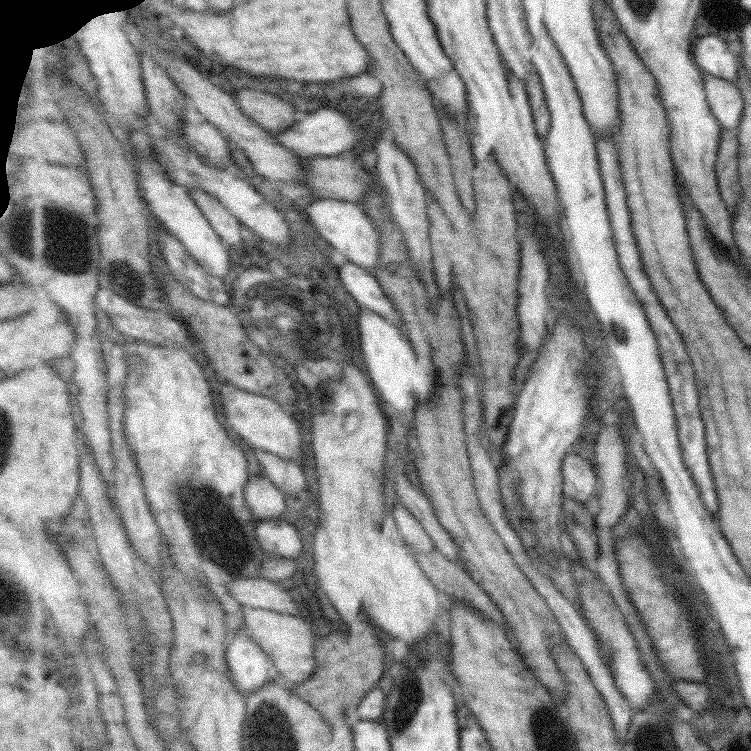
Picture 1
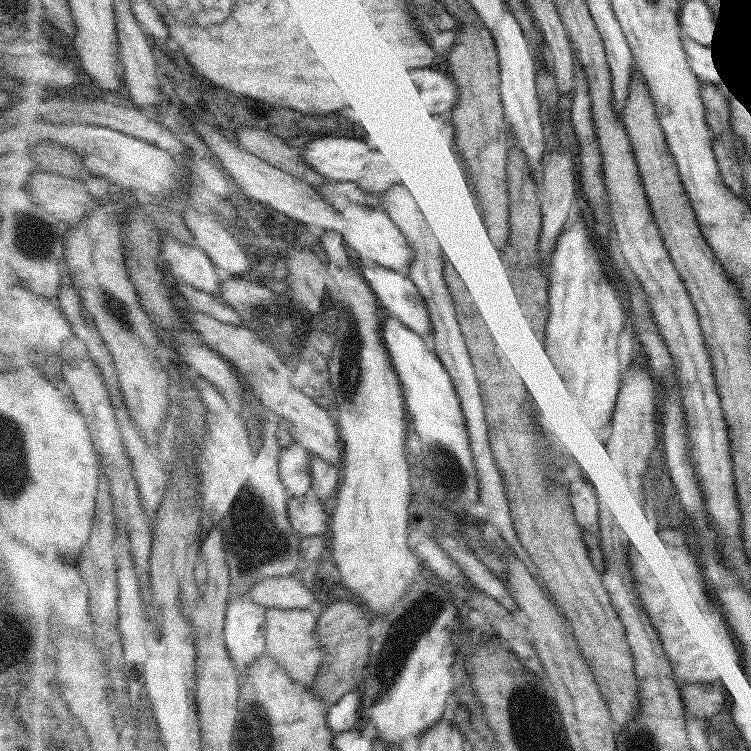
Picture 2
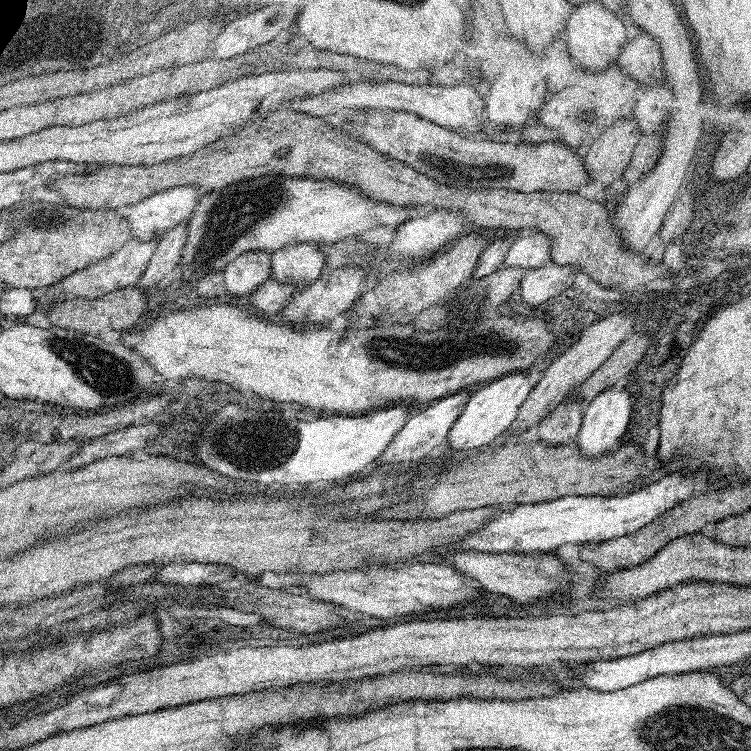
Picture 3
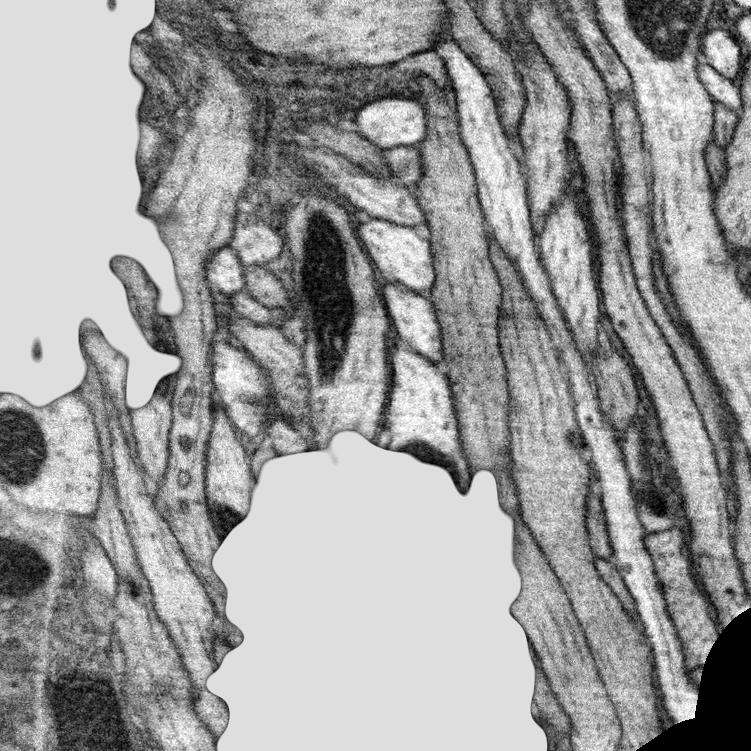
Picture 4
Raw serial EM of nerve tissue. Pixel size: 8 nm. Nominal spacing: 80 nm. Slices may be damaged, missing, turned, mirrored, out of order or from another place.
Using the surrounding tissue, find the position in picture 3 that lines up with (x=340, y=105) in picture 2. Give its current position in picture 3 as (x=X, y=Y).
(x=664, y=415)

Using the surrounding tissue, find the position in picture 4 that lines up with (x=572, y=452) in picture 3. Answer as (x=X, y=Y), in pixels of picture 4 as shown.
(x=417, y=145)

